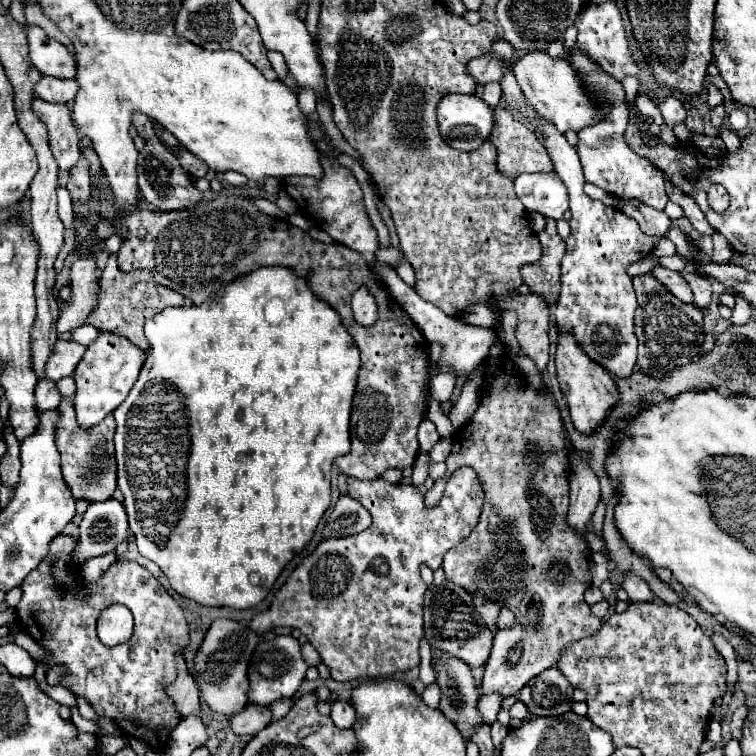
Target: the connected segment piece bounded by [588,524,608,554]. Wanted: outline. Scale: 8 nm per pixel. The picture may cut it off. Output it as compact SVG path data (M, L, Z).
M592 524L588 526L588 540L590 540L590 548L592 548L592 552L602 552L602 554L608 554L608 548L606 548L606 544L594 534L594 528L592 528Z

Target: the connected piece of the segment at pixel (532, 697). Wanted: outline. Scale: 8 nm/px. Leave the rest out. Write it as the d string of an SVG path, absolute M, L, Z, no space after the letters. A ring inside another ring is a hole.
M552 666L548 670L544 670L540 676L532 678L520 692L520 702L526 704L526 708L534 714L534 716L560 716L570 712L572 708L572 692L574 688L568 684L568 680L562 676L562 672Z

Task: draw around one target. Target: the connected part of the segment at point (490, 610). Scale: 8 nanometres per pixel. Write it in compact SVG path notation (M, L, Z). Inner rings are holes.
M474 596L474 606L476 606L478 614L482 616L482 620L488 624L488 630L496 634L496 632L498 632L496 620L498 620L498 616L500 616L500 606L498 606L496 602L490 602L490 600L480 598L480 596Z

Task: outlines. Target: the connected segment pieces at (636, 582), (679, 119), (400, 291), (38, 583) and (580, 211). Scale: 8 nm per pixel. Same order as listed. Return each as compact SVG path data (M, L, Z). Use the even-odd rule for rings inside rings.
M628 576L622 588L628 592L630 602L652 602L652 590L648 588L648 584L642 578Z
M668 96L666 100L660 102L660 112L662 112L662 118L664 118L664 126L668 126L670 130L678 124L684 124L686 120L686 110L682 106L682 100L676 98L676 96Z
M376 260L376 264L372 264L374 270L380 274L380 278L384 280L384 284L388 286L388 292L392 292L392 298L408 312L408 316L412 316L414 324L420 328L420 332L426 336L426 340L430 342L438 342L442 346L442 354L436 362L438 366L438 372L436 376L430 380L430 392L432 396L438 400L438 402L448 402L452 390L456 388L456 382L460 376L468 376L474 372L474 368L478 368L486 356L488 356L488 350L490 346L496 342L496 336L494 336L494 330L490 328L480 328L480 326L470 326L466 324L464 320L460 318L450 318L446 316L444 312L440 312L434 304L422 300L414 288L410 288L408 284L402 282L402 278L392 270L392 268L386 268L382 262Z
M58 536L50 546L48 558L36 570L32 570L28 574L28 578L22 582L24 594L22 594L20 604L16 606L20 626L42 648L46 648L52 654L52 658L46 662L48 668L56 662L60 662L68 668L68 678L62 680L62 686L70 688L76 696L84 696L92 704L96 714L112 718L128 736L142 738L144 728L152 730L154 738L158 738L156 734L166 728L166 736L168 736L170 730L178 724L180 714L174 710L174 704L168 698L164 688L176 680L174 652L184 650L184 646L188 642L188 624L186 624L184 612L178 606L178 602L160 586L160 582L146 568L138 566L136 562L118 560L104 572L104 576L98 582L90 584L90 582L82 580L78 576L78 570L68 566L68 558L70 558L70 552L74 550L74 546L76 546L76 540L72 536ZM84 590L90 594L88 602L76 600L76 594L84 592ZM110 604L124 604L134 614L132 638L128 642L124 642L120 646L112 646L112 648L100 644L98 636L96 636L96 618Z
M496 38L492 42L490 54L502 58L506 64L506 72L500 80L504 110L514 112L514 116L522 118L528 124L528 128L532 128L532 132L544 142L544 148L554 164L554 172L560 176L570 196L572 232L566 240L566 256L562 260L562 290L554 310L556 324L562 332L574 334L578 344L594 362L598 362L608 372L620 378L628 378L636 364L638 338L634 334L634 310L638 302L632 288L632 278L628 276L626 268L646 258L654 250L660 238L644 236L636 220L632 220L630 216L624 216L616 208L610 208L598 200L592 200L584 192L586 180L584 180L584 172L582 172L582 164L578 160L576 148L572 148L566 142L564 134L560 134L550 120L544 120L544 116L540 116L540 112L536 112L536 108L532 108L528 100L524 100L524 94L520 92L520 86L516 84L516 76L512 72L514 48L508 44L508 40Z

